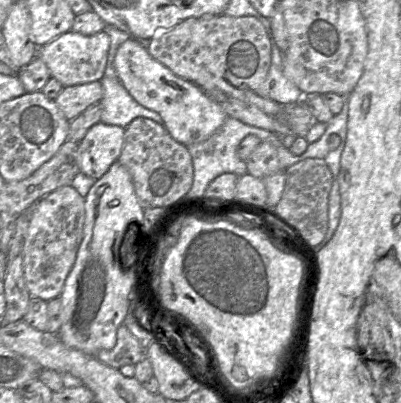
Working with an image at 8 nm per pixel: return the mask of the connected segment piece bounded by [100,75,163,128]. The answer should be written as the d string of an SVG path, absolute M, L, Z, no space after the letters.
M104 75L100 82L103 88L103 96L100 100L103 109L100 122L125 128L134 119L144 117L163 124L161 116L140 105L117 77Z

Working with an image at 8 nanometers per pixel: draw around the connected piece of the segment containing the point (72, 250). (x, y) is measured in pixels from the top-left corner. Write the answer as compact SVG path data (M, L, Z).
M71 185L50 192L31 207L31 219L23 247L25 285L31 297L49 301L60 296L83 238L85 197Z

